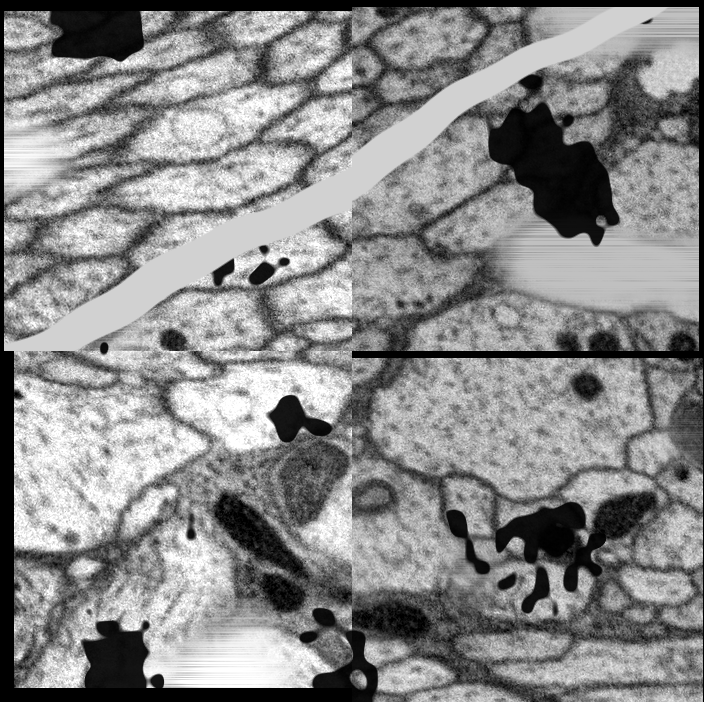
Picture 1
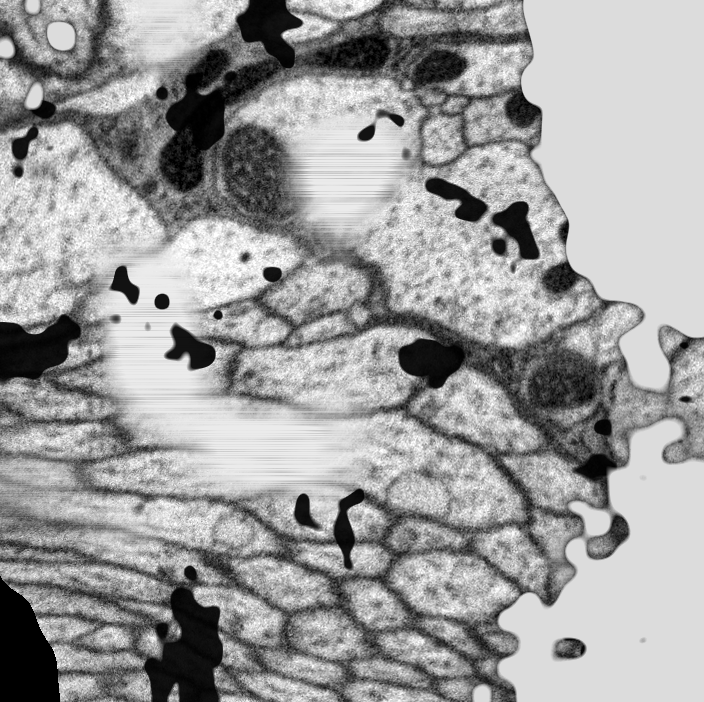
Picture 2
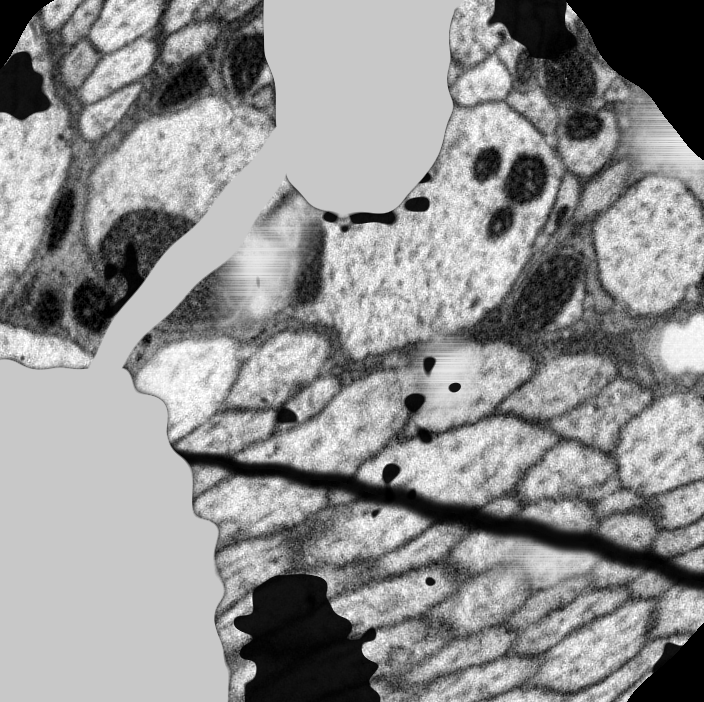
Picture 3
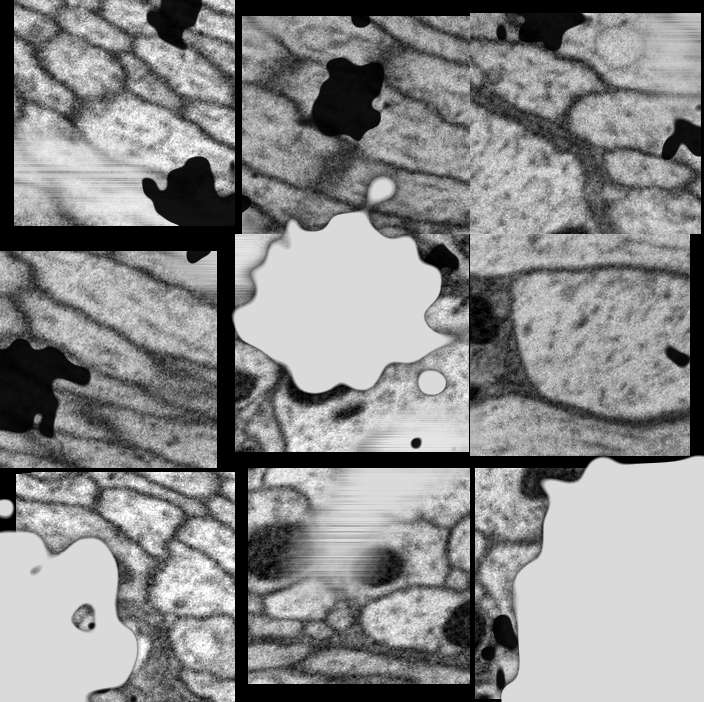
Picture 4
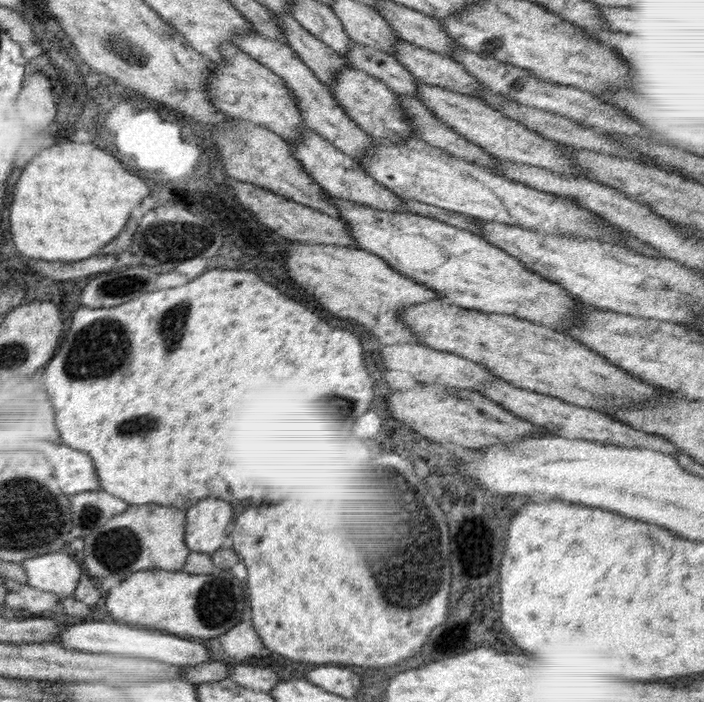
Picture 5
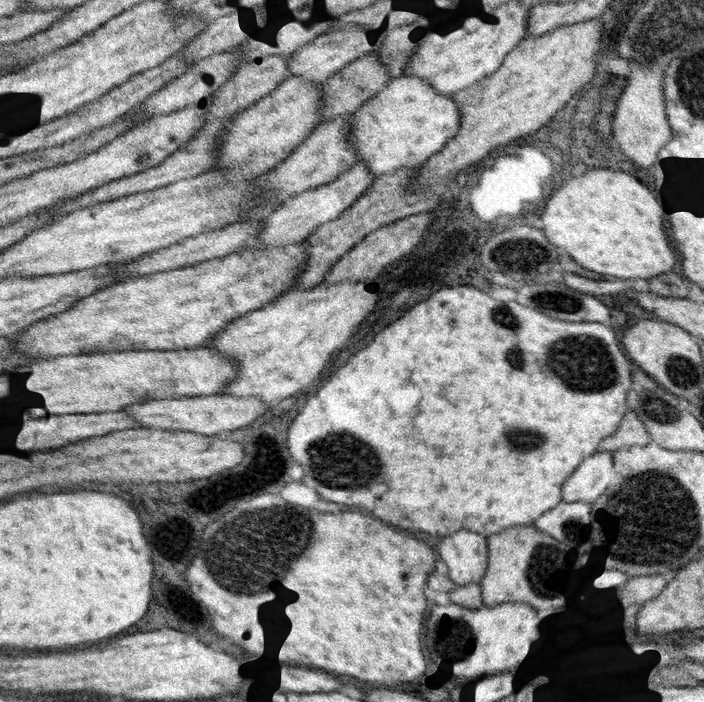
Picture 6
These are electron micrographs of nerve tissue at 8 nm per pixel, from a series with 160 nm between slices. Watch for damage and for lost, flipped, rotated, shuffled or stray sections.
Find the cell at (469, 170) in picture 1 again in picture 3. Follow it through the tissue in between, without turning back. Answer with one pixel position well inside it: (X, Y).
(433, 480)

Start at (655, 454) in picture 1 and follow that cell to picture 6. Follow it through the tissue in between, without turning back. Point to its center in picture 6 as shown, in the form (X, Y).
(588, 481)

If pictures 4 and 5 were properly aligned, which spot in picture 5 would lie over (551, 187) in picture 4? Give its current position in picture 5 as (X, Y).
(309, 364)

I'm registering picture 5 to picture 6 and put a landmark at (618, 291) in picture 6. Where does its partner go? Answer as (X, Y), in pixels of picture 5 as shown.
(81, 275)

